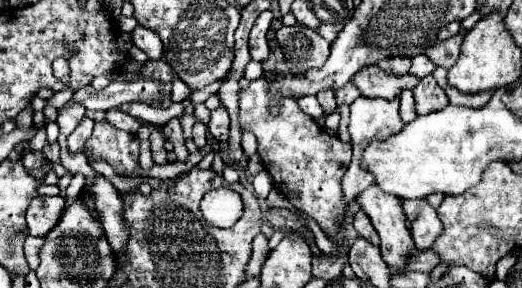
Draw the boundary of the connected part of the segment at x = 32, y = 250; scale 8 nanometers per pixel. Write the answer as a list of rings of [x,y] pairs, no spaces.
[[[35,236],[25,238],[25,258],[27,258],[31,270],[35,270],[39,266],[39,248],[41,246],[43,246],[43,238],[35,238]]]

